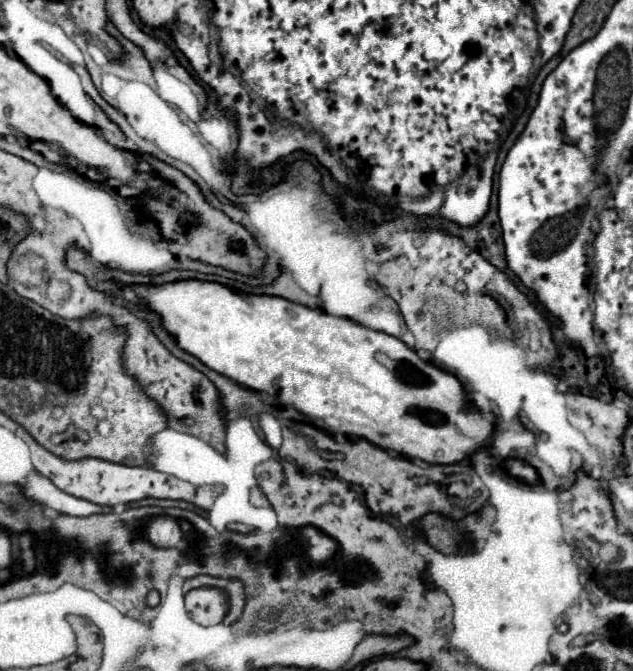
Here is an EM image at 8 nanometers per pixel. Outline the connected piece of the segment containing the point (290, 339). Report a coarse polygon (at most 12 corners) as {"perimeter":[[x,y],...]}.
{"perimeter":[[191,278],[131,284],[181,350],[431,464],[493,414],[385,332]]}

